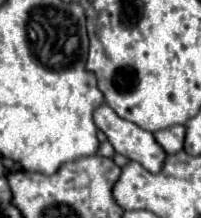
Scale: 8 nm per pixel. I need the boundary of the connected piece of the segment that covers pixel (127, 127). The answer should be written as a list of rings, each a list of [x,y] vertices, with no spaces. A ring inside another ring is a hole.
[[[108,104],[96,108],[94,124],[108,136],[110,144],[118,154],[128,156],[134,162],[140,162],[152,174],[158,174],[162,170],[166,152],[154,140],[152,132],[142,130],[138,124],[120,118]]]

